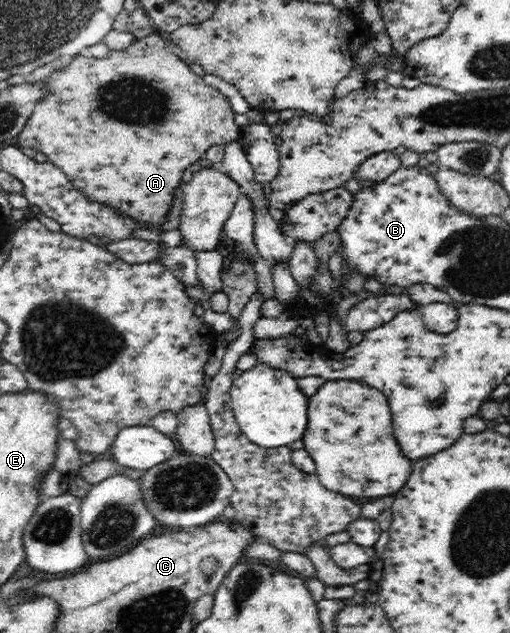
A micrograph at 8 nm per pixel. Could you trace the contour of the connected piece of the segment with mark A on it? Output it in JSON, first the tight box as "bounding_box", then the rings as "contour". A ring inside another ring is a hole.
{"bounding_box":[16,29,241,230],"contour":[[[154,29],[148,35],[135,38],[125,49],[108,51],[108,55],[103,58],[95,58],[86,52],[75,54],[70,60],[67,60],[64,67],[54,69],[41,83],[46,93],[42,99],[38,99],[39,103],[36,103],[33,115],[30,115],[26,126],[16,137],[18,138],[17,146],[22,149],[31,148],[46,155],[47,161],[58,167],[66,175],[71,186],[80,190],[88,200],[114,208],[122,216],[136,220],[142,228],[160,230],[163,223],[167,222],[167,215],[173,206],[177,189],[183,186],[182,178],[186,169],[190,169],[199,159],[205,158],[206,151],[210,147],[216,145],[225,147],[228,143],[237,142],[239,139],[241,128],[234,122],[235,113],[231,109],[228,99],[216,88],[206,84],[203,77],[192,72],[184,59],[174,55],[169,48],[166,35]]]}

